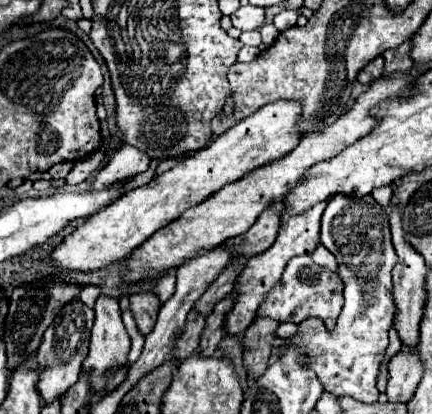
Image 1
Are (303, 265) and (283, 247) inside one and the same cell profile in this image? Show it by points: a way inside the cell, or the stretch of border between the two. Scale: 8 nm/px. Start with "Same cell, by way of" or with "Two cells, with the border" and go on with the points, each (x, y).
Two cells, with the border (257, 316), (259, 305), (263, 303), (272, 286), (279, 282), (289, 261), (299, 255), (311, 254)

